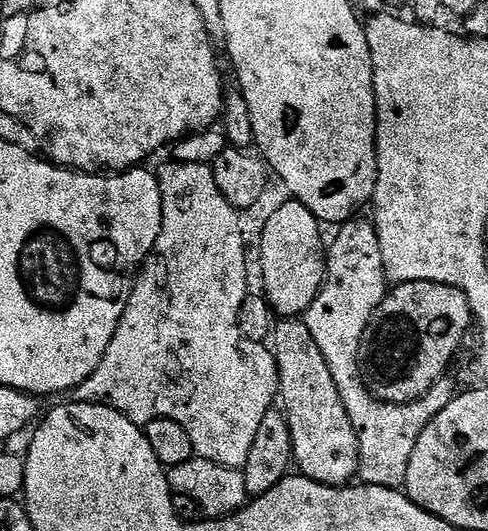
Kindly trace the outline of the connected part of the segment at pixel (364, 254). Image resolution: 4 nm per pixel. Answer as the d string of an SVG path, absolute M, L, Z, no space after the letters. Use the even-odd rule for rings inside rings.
M360 219L346 220L336 229L337 237L328 241L325 283L303 319L307 330L311 330L311 338L323 350L323 358L327 358L327 370L335 378L339 398L343 398L351 426L355 426L355 438L359 438L360 483L400 489L407 478L407 465L419 434L423 434L439 410L452 402L455 389L449 378L442 378L414 404L388 404L370 394L361 366L361 343L375 310L385 301L387 277L377 228L372 219Z

